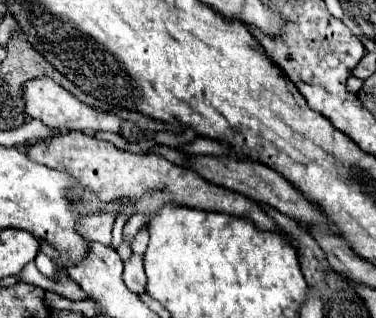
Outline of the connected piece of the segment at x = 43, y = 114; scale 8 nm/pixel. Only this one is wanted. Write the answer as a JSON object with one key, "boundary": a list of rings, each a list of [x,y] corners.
{"boundary":[[[50,78],[28,80],[24,84],[24,90],[22,90],[22,100],[24,100],[24,114],[26,116],[42,120],[48,128],[54,128],[54,130],[78,130],[78,132],[106,130],[106,132],[120,132],[120,124],[124,122],[116,114],[108,114],[108,112],[96,110],[96,108],[80,102],[78,98],[74,98],[70,92],[66,92],[62,86],[58,86]]]}

